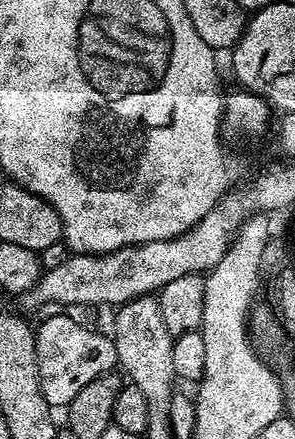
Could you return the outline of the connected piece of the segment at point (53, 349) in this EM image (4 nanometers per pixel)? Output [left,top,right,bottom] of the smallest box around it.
[36,315,118,408]

